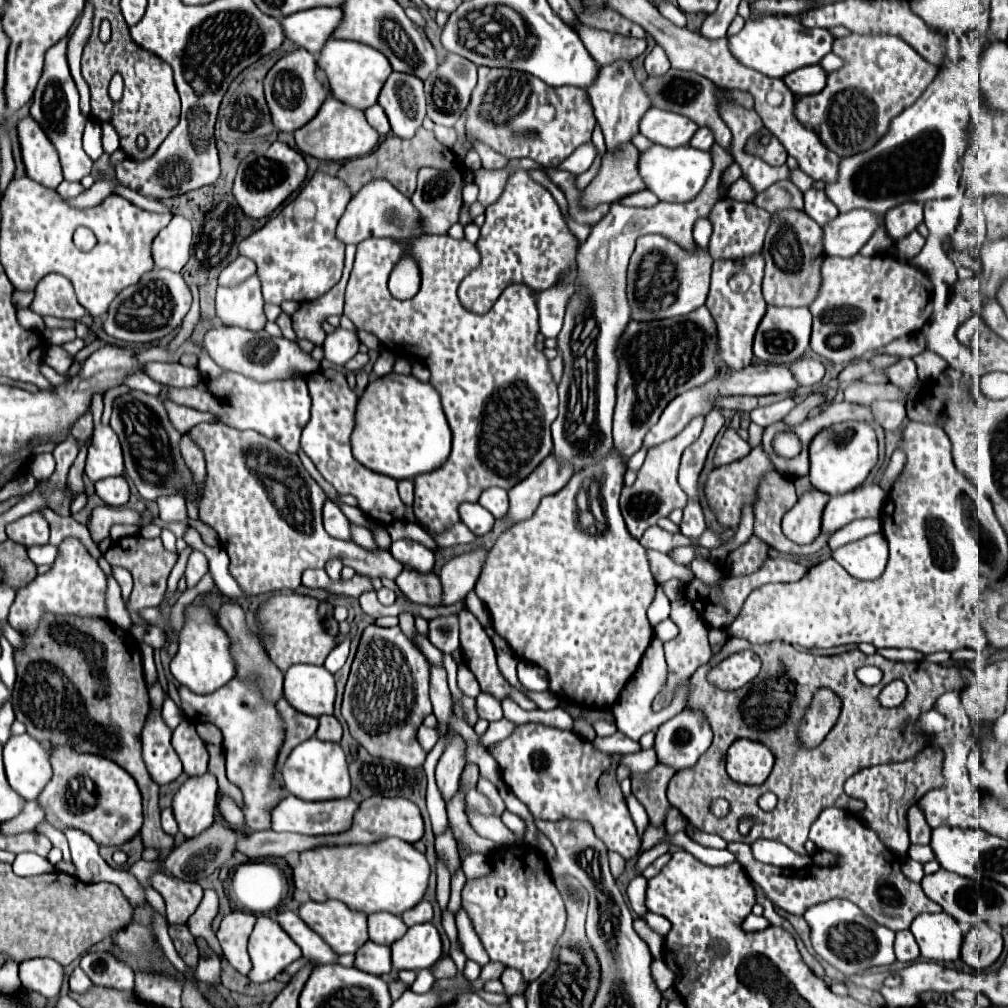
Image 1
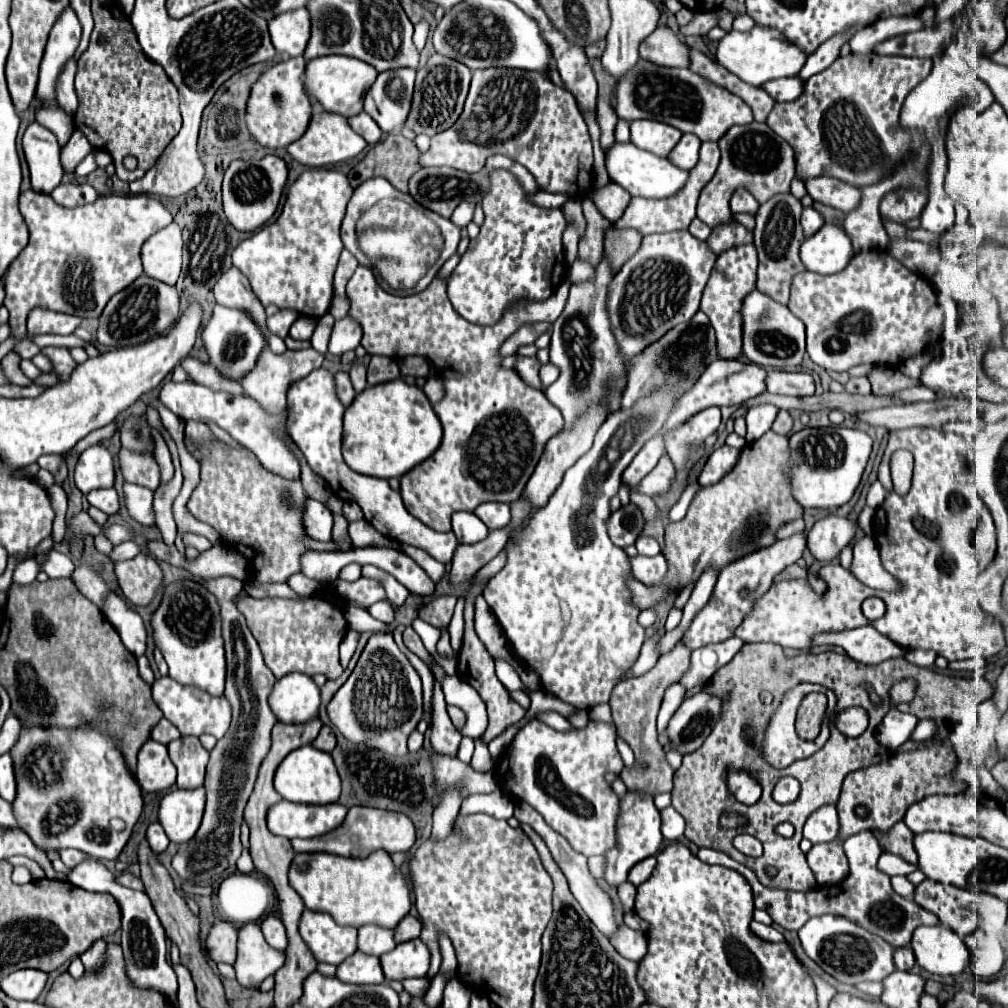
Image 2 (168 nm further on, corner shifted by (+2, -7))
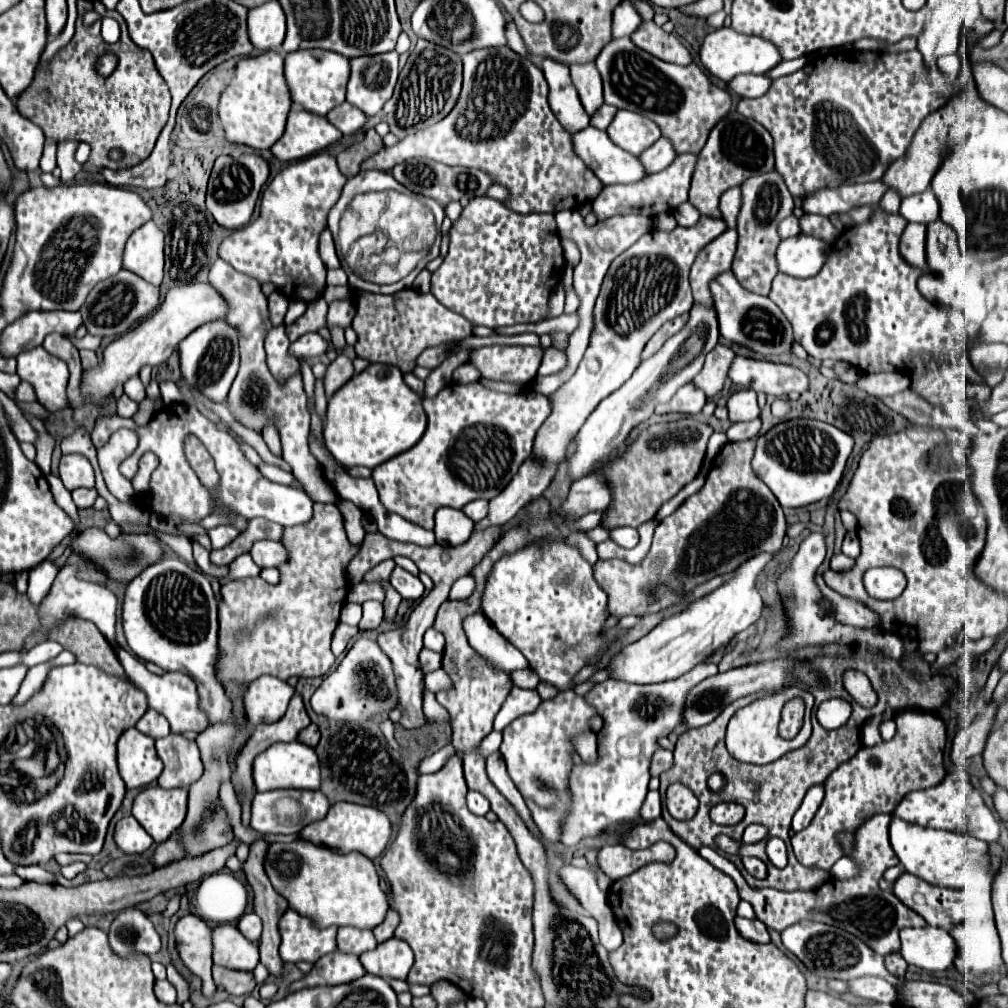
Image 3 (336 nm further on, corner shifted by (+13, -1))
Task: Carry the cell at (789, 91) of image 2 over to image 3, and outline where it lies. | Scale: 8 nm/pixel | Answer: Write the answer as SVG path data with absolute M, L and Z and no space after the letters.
M736 75L726 83L726 89L740 97L760 97L768 91L770 83L772 81L764 75Z

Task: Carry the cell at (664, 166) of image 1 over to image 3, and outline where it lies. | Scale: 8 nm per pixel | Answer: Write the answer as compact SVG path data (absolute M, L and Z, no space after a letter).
M586 127L572 135L574 153L586 163L590 171L604 183L636 183L644 177L644 167L640 167L638 157L628 155L624 149L616 147L606 131L596 127Z

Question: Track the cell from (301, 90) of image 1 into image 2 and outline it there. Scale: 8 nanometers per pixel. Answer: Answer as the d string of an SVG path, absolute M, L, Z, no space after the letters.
M303 57L281 61L269 67L251 87L251 97L247 103L247 127L257 143L271 149L287 147L307 131L311 121L311 101L303 85L305 65L307 61Z

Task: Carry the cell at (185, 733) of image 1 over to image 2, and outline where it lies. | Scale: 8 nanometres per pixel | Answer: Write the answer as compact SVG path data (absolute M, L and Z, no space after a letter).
M179 737L169 745L169 757L177 767L177 787L195 789L203 785L209 751L203 749L197 737Z

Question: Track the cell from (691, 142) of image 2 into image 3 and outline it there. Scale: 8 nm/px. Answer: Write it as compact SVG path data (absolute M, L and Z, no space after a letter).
M662 137L652 147L648 147L644 153L640 153L638 161L642 163L644 171L650 175L650 173L658 173L666 169L674 157L676 153L672 153L672 143L668 143L668 139Z

